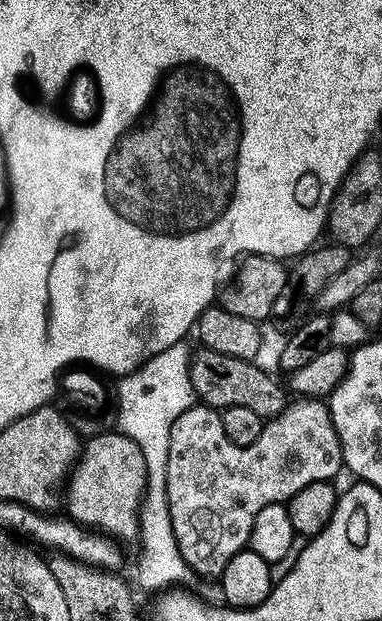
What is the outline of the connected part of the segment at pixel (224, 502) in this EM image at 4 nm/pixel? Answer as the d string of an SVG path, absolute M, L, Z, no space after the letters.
M298 397L281 413L268 419L259 440L250 446L236 446L222 430L222 418L214 407L194 404L171 424L165 469L165 498L169 502L172 530L182 558L196 575L220 577L231 556L248 543L254 517L267 504L288 503L307 484L327 482L342 473L341 441L333 428L329 407L321 398Z

